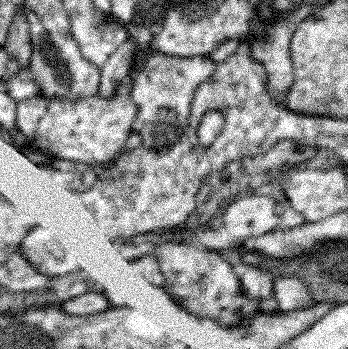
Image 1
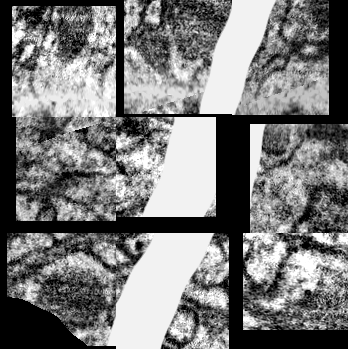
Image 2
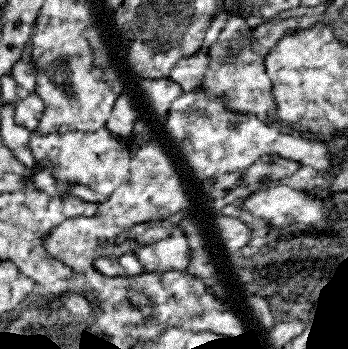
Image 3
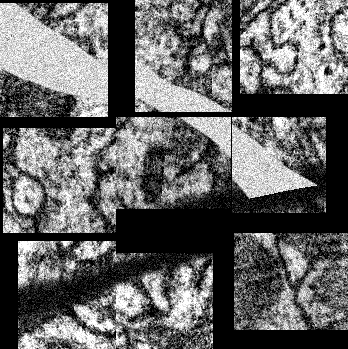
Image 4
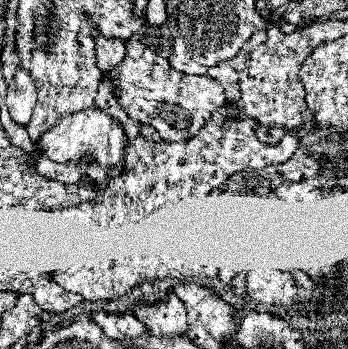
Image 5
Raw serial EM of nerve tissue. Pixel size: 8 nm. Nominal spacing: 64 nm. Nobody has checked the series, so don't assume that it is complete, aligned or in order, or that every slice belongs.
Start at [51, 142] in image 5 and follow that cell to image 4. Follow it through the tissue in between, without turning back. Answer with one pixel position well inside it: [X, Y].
[91, 248]

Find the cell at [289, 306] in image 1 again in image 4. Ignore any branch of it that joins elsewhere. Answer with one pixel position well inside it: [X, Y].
[295, 262]

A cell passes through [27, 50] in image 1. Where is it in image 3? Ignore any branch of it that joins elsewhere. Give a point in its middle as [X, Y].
[24, 72]

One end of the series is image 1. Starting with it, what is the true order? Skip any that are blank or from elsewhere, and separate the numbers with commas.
1, 3, 5, 2, 4

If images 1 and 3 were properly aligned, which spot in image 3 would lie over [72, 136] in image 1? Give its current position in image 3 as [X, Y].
[82, 164]

